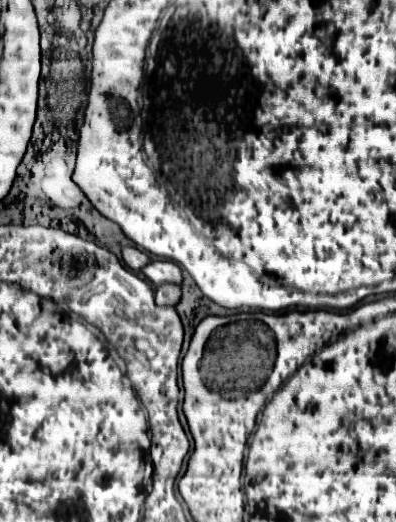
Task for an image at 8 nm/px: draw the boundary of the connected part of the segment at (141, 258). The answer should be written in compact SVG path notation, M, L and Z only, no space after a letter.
M125 247L125 249L123 249L123 261L127 263L129 269L133 269L133 271L141 271L151 259L149 259L147 253L143 253L143 251L135 249L135 247Z

